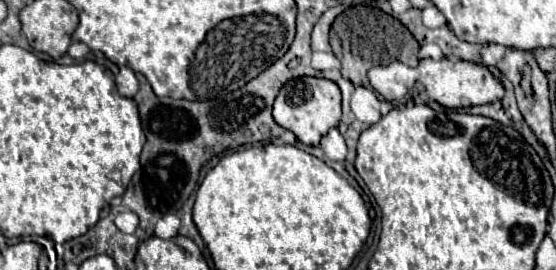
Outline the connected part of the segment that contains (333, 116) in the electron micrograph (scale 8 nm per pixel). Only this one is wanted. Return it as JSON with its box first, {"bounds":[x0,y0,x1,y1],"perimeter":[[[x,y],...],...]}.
{"bounds":[274,78,340,146],"perimeter":[[[296,78],[288,80],[276,102],[274,120],[296,134],[296,138],[306,146],[318,146],[320,138],[340,122],[340,88],[324,78]]]}

